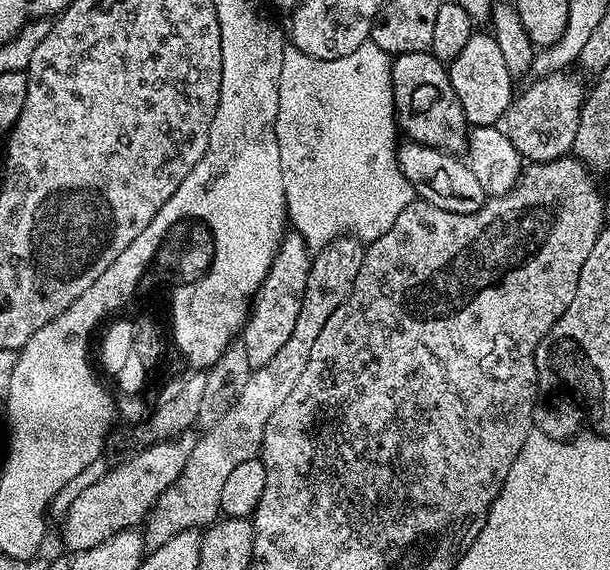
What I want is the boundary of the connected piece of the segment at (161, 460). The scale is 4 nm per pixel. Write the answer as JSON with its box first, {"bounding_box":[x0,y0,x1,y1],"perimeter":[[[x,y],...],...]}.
{"bounding_box":[62,430,196,552],"perimeter":[[[190,430],[181,433],[175,439],[140,447],[134,454],[126,457],[128,460],[121,461],[116,468],[108,467],[103,475],[97,478],[97,482],[93,482],[93,486],[85,486],[85,490],[81,490],[81,494],[77,494],[77,498],[73,498],[67,511],[62,513],[63,544],[67,547],[64,549],[71,552],[83,552],[87,548],[105,542],[111,536],[116,536],[119,532],[134,529],[135,523],[139,524],[144,519],[145,513],[151,510],[152,505],[155,504],[164,489],[178,478],[179,471],[185,466],[189,454],[193,454],[196,439],[196,433]]]}

